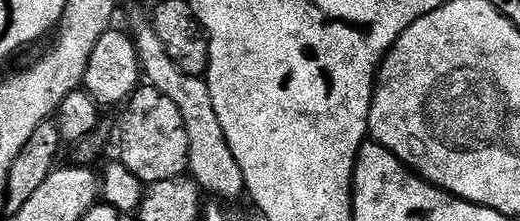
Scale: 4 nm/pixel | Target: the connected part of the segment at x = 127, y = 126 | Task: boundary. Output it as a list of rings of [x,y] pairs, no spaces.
[[[149,84],[139,85],[134,95],[128,99],[125,106],[121,109],[122,115],[118,118],[118,123],[112,130],[112,150],[116,153],[117,161],[132,172],[132,176],[139,178],[143,184],[159,182],[160,180],[172,180],[173,178],[183,177],[189,171],[190,161],[188,160],[188,128],[184,128],[184,116],[180,116],[180,108],[164,96],[155,86]]]

